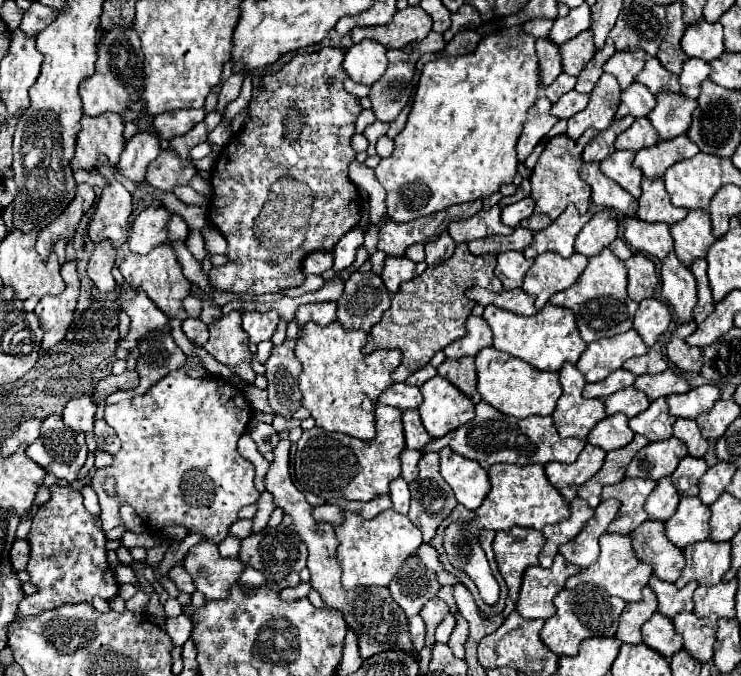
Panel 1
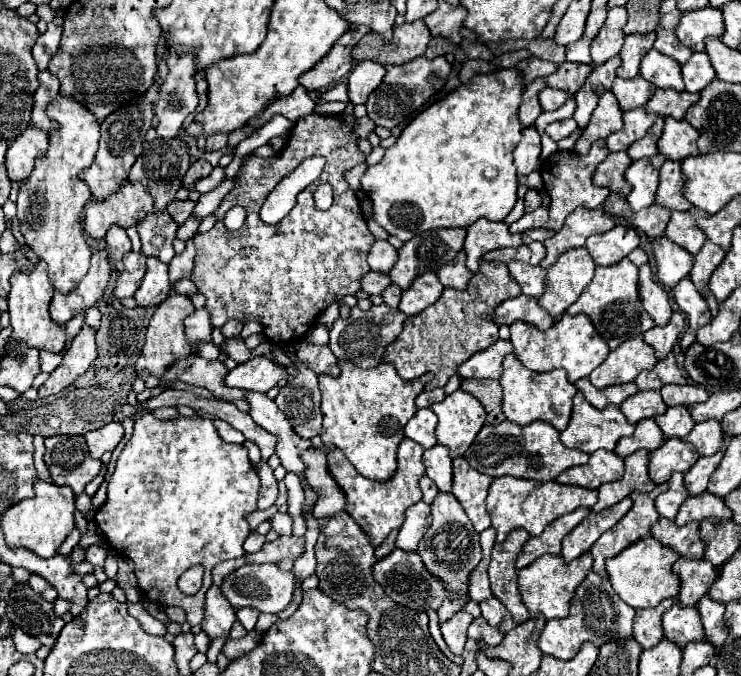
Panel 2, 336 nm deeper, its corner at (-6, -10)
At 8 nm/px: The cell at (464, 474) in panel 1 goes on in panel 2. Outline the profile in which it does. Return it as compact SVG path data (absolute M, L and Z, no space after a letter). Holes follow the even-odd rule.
M463 456L453 460L453 488L451 488L451 492L461 502L463 510L467 512L467 516L473 522L473 528L477 532L483 532L485 528L491 526L489 514L485 508L485 498L487 498L487 490L489 490L491 482L493 482L491 476L473 470Z

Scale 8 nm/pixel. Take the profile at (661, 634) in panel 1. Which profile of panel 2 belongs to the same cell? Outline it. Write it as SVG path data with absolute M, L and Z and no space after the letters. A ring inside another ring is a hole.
M679 602L663 614L663 634L667 640L685 648L685 644L703 640L703 626L697 608L681 608Z

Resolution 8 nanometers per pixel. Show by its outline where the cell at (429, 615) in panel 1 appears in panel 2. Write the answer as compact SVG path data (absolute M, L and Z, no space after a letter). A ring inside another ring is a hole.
M457 612L451 620L441 624L443 638L445 638L445 642L447 642L447 646L453 654L463 652L463 646L465 646L465 640L467 640L467 628L469 628L471 620L473 618L467 612Z

